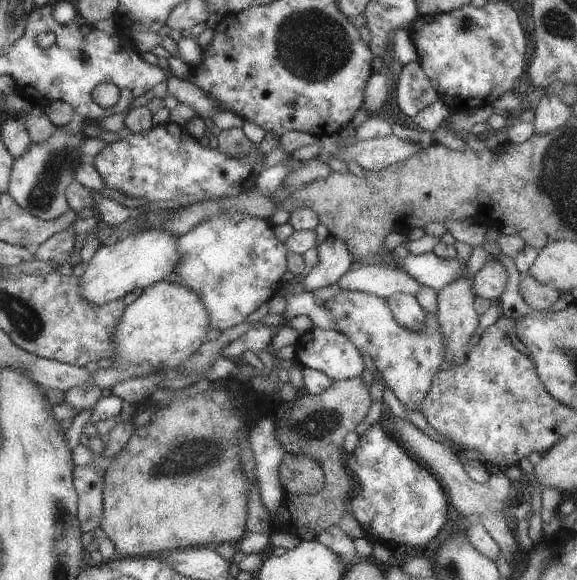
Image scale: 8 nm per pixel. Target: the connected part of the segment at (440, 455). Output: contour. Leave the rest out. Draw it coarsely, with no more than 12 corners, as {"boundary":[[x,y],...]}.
{"boundary":[[394,418],[394,438],[448,492],[449,506],[476,515],[508,562],[521,549],[504,507],[502,472],[470,478],[446,444]]}

